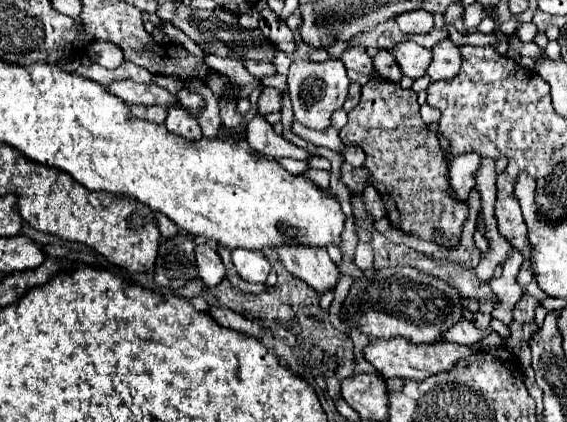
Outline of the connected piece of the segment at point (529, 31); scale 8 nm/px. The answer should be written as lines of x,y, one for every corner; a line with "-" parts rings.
533,21
523,23
523,25
515,31
515,35
517,35
523,43
529,43
529,41
533,41
533,39
537,37
537,27
535,27
535,23
533,23

